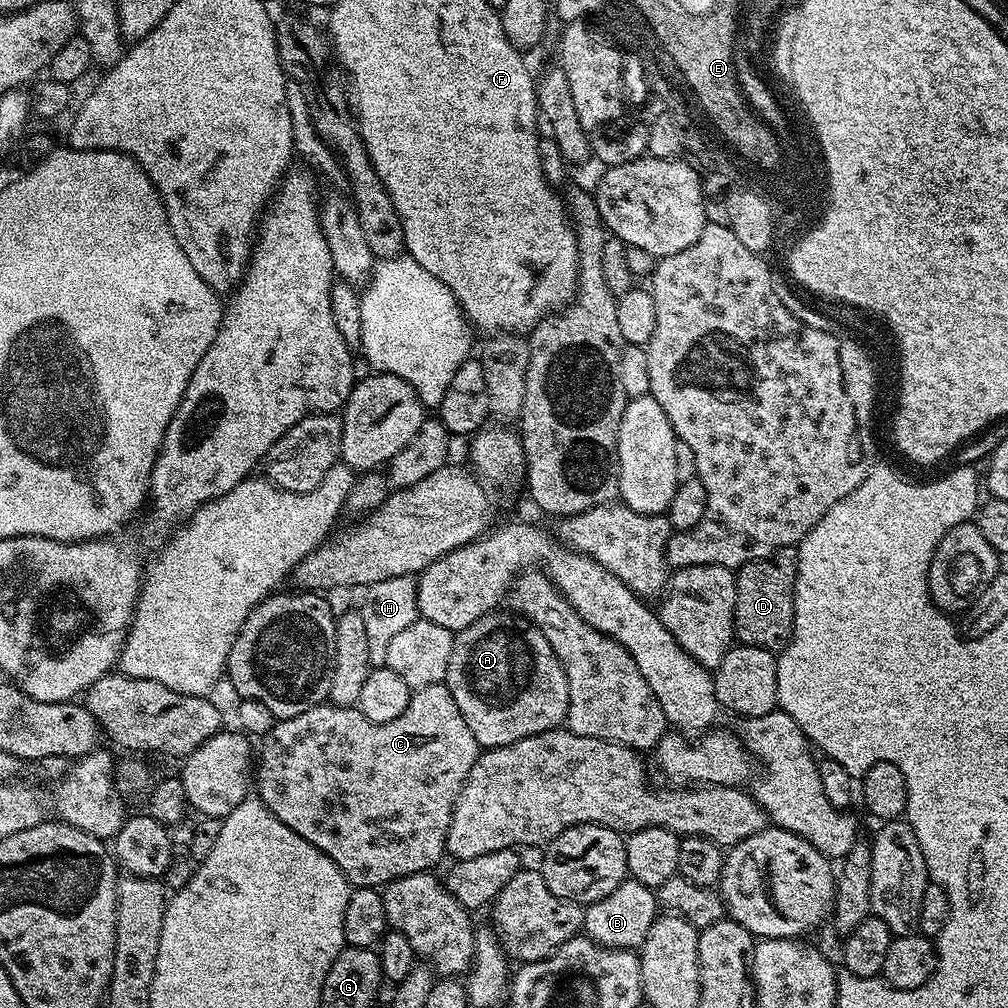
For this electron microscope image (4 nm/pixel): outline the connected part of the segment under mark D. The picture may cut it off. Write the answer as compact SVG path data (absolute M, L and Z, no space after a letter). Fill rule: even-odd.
M779 548L778 551L768 556L765 560L751 560L748 564L743 564L736 572L736 609L734 610L734 618L736 626L734 636L739 643L749 644L750 646L758 646L773 654L779 654L784 651L784 647L792 640L792 623L794 622L794 598L796 597L796 548Z

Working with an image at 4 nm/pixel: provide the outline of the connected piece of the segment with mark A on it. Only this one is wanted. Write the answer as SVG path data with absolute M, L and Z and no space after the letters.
M498 614L481 616L478 622L474 622L460 632L455 633L446 681L450 694L454 694L454 702L458 702L458 710L462 710L462 718L466 718L466 726L470 726L470 734L474 734L474 738L480 743L481 749L484 750L510 746L522 738L530 738L534 734L549 732L551 728L561 727L568 718L568 683L566 682L566 674L562 670L560 659L554 654L550 642L546 642L542 630L538 630L531 620L525 620L519 614L507 614L508 616L496 615Z

